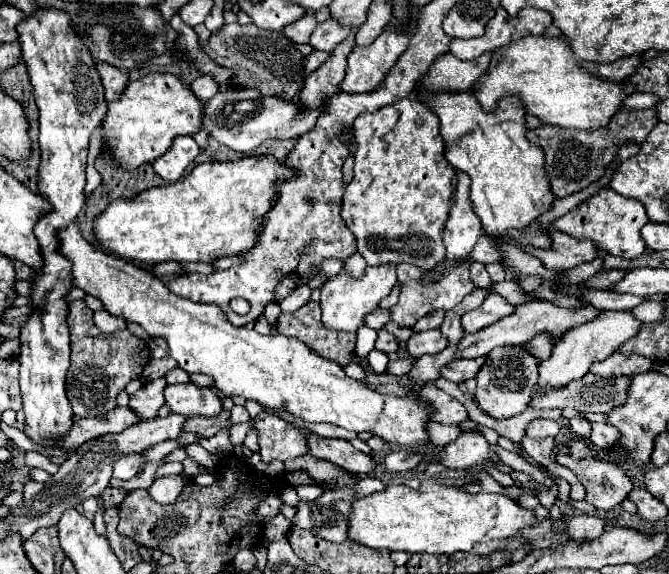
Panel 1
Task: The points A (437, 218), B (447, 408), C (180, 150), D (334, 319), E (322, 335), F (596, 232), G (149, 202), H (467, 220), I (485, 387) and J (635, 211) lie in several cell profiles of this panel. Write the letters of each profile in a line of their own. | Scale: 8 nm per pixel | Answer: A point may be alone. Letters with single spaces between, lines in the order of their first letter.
A
B
C
D
E
F J
G
H
I

